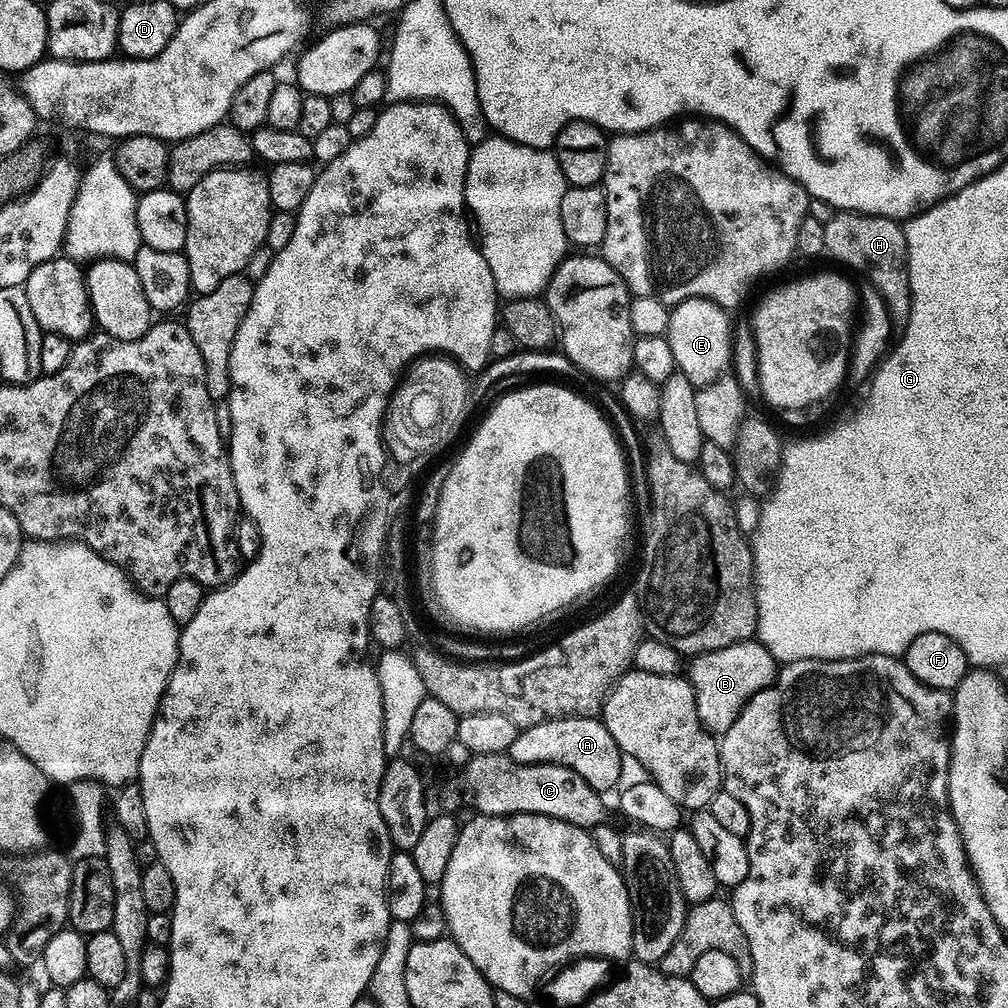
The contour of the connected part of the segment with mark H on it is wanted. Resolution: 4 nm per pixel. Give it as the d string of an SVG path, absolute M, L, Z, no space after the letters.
M843 210L827 217L825 253L833 256L840 264L853 264L856 268L868 271L867 283L880 292L888 308L893 325L903 330L908 324L912 309L910 278L908 277L908 247L901 221L885 216L867 216L865 212L846 212Z

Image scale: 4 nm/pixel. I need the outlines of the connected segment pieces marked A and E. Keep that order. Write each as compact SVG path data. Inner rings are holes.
M596 716L546 718L534 726L519 729L506 754L519 764L566 766L574 770L578 778L586 778L589 786L601 794L608 794L608 791L612 792L617 787L622 755L614 738L610 738L610 730L606 730L603 719Z
M691 296L675 305L670 311L667 337L670 350L674 350L674 362L677 369L690 378L695 388L705 388L719 376L729 371L732 363L733 321L728 321L729 313L712 300L703 300Z

